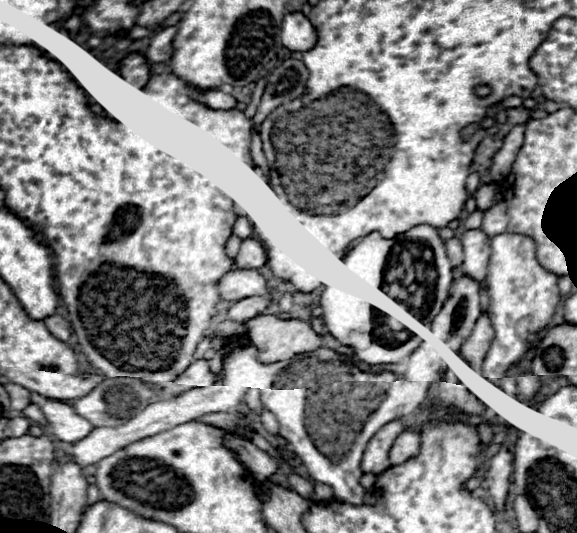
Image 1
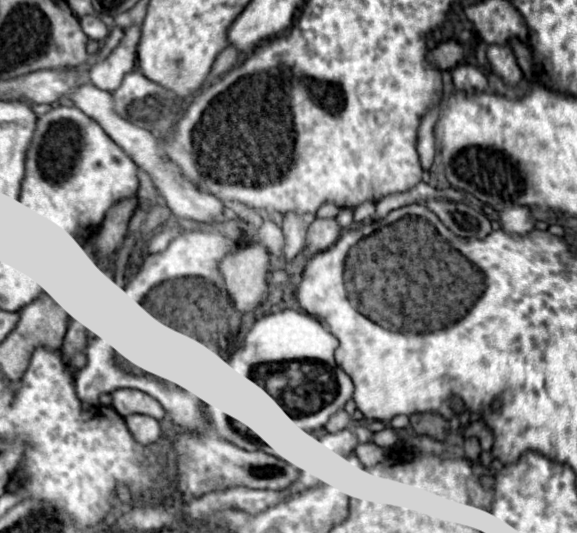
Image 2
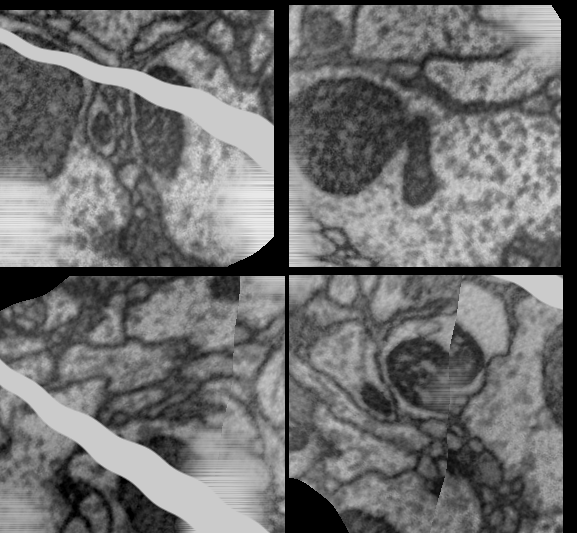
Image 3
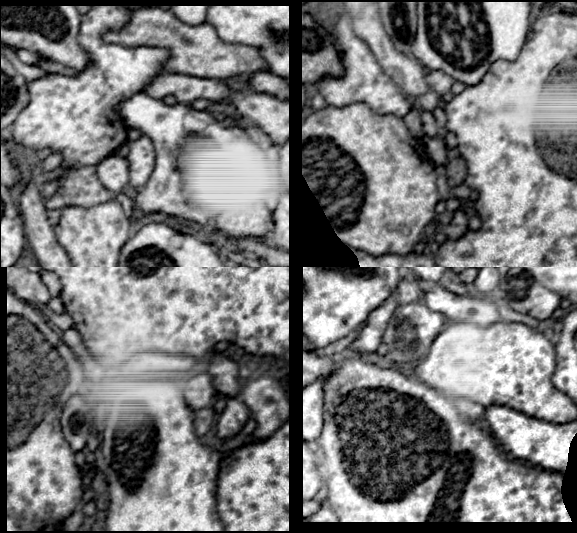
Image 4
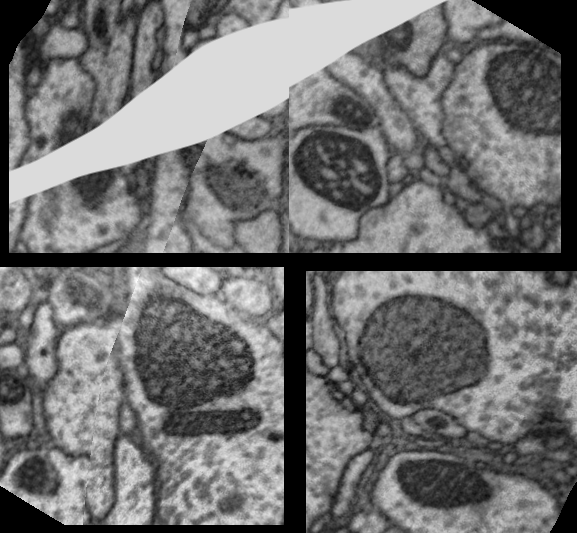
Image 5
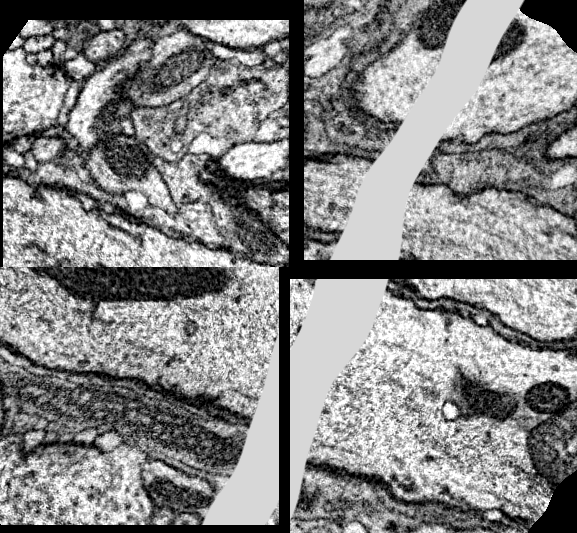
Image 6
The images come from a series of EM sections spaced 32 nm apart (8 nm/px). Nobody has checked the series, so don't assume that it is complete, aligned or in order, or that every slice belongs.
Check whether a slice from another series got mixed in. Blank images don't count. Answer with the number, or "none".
6

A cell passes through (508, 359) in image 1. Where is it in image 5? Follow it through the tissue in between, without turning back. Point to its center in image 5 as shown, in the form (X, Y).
(420, 97)

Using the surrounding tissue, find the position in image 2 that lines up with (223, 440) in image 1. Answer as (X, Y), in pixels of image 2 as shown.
(124, 202)

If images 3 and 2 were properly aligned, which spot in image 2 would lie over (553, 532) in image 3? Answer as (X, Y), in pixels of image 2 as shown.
(521, 394)

